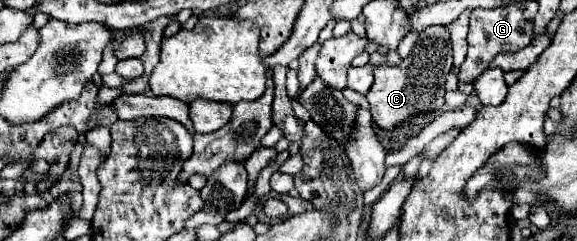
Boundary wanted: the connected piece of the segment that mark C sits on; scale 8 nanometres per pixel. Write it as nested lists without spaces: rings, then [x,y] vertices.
[[[430,26],[422,30],[418,42],[412,48],[412,66],[376,66],[374,84],[366,98],[370,102],[370,114],[380,130],[394,130],[408,118],[424,112],[444,108],[444,82],[452,70],[452,44],[444,26]]]

